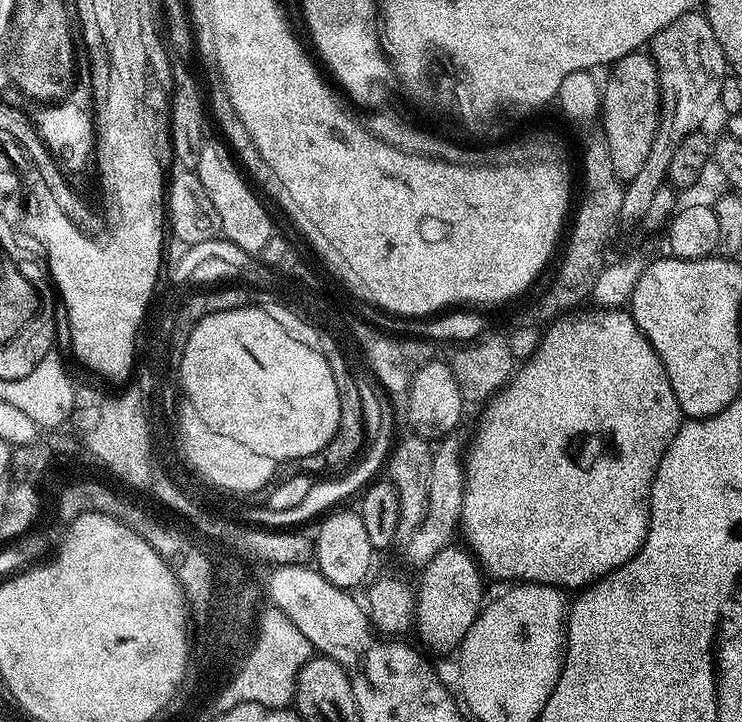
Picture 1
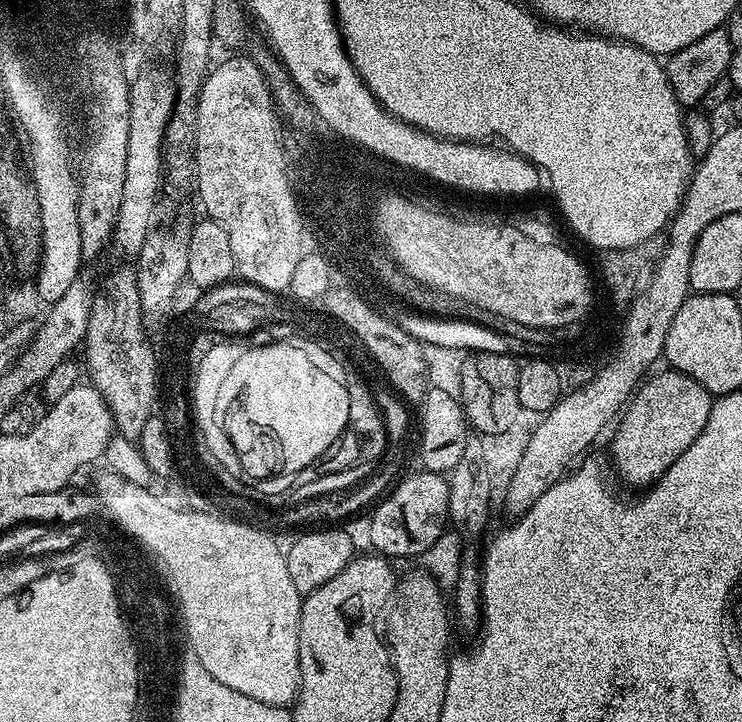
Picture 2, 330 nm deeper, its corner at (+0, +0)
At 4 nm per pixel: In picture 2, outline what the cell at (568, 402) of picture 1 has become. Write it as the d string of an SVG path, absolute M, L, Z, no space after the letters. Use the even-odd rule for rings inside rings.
M667 371L657 376L649 375L635 389L634 398L628 400L619 417L620 425L612 436L615 471L618 476L620 471L621 478L628 484L655 484L660 475L692 445L694 438L704 432L710 418L712 393L686 374Z

